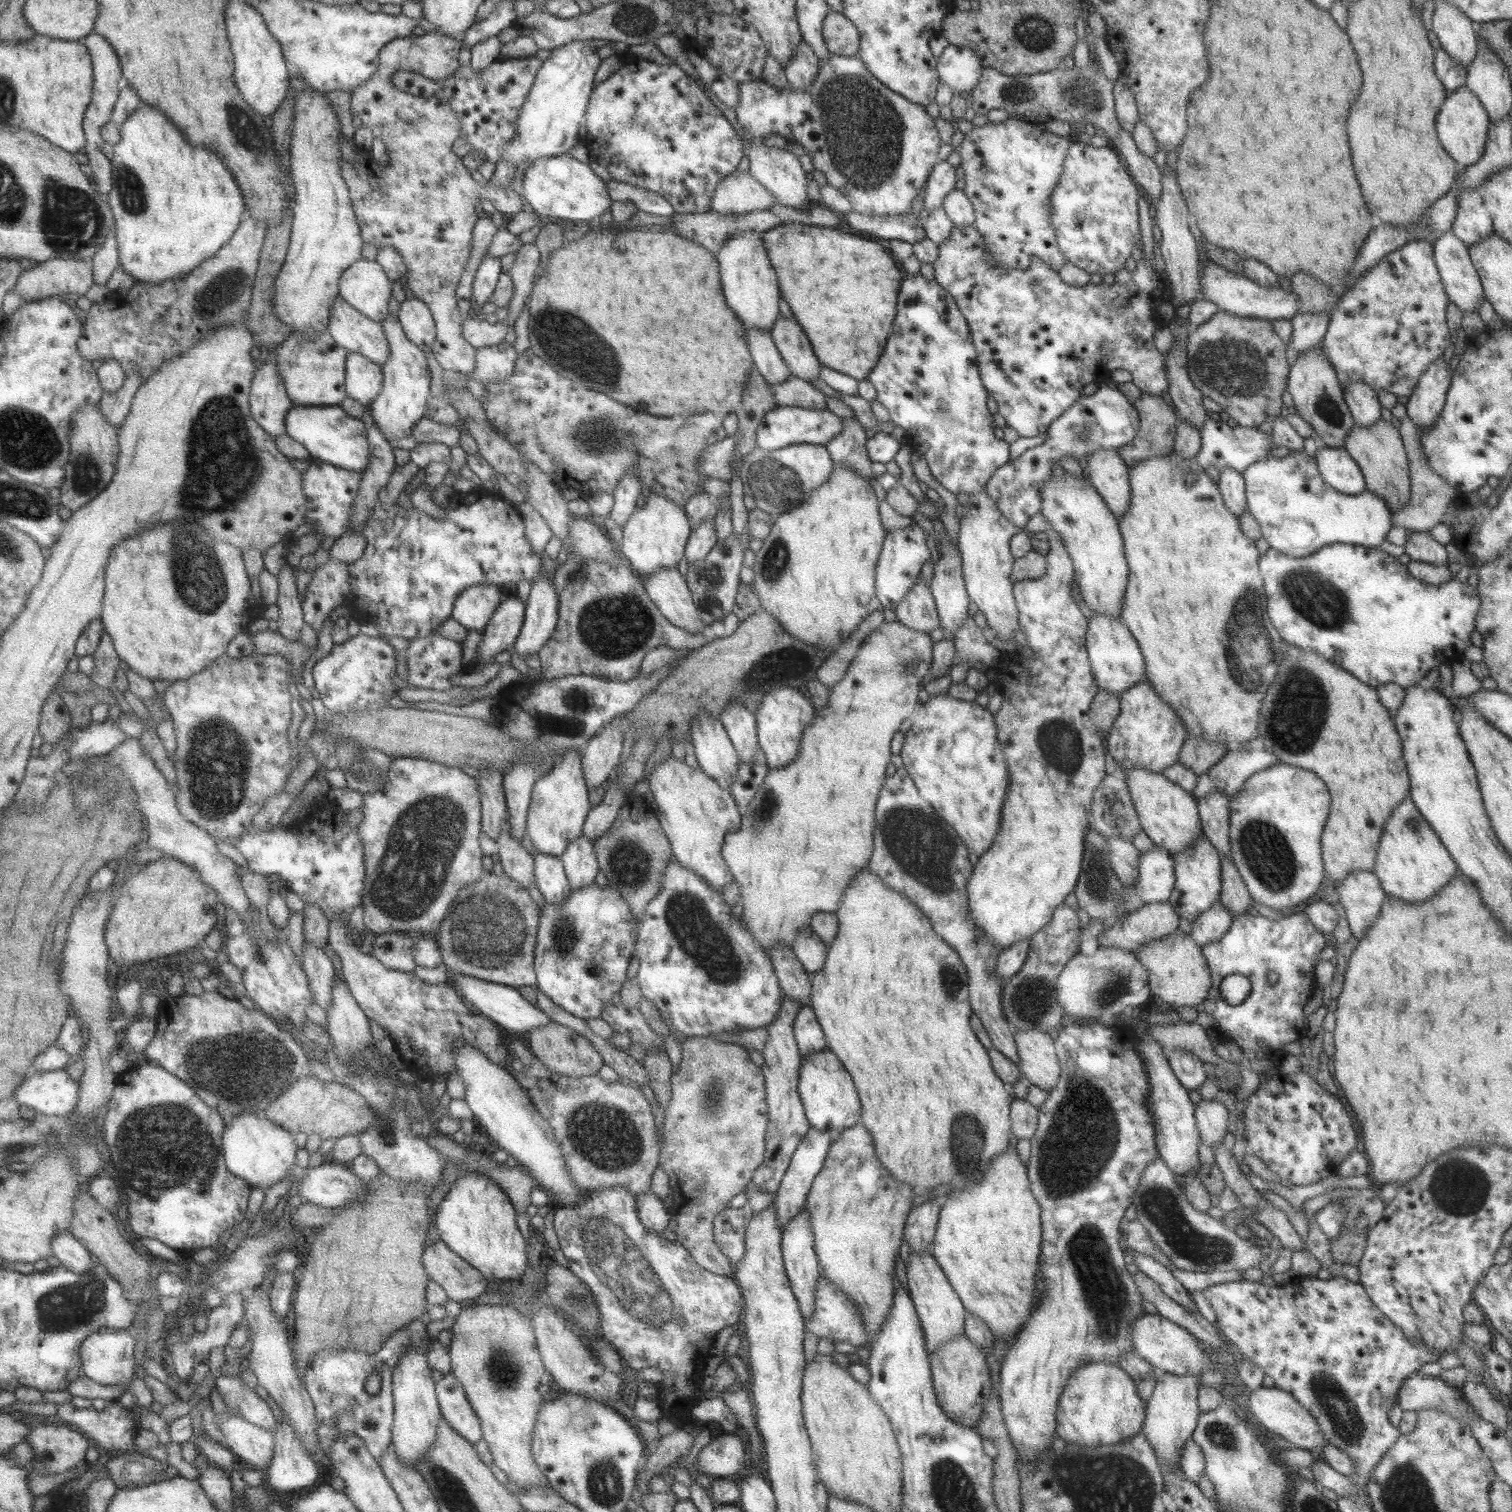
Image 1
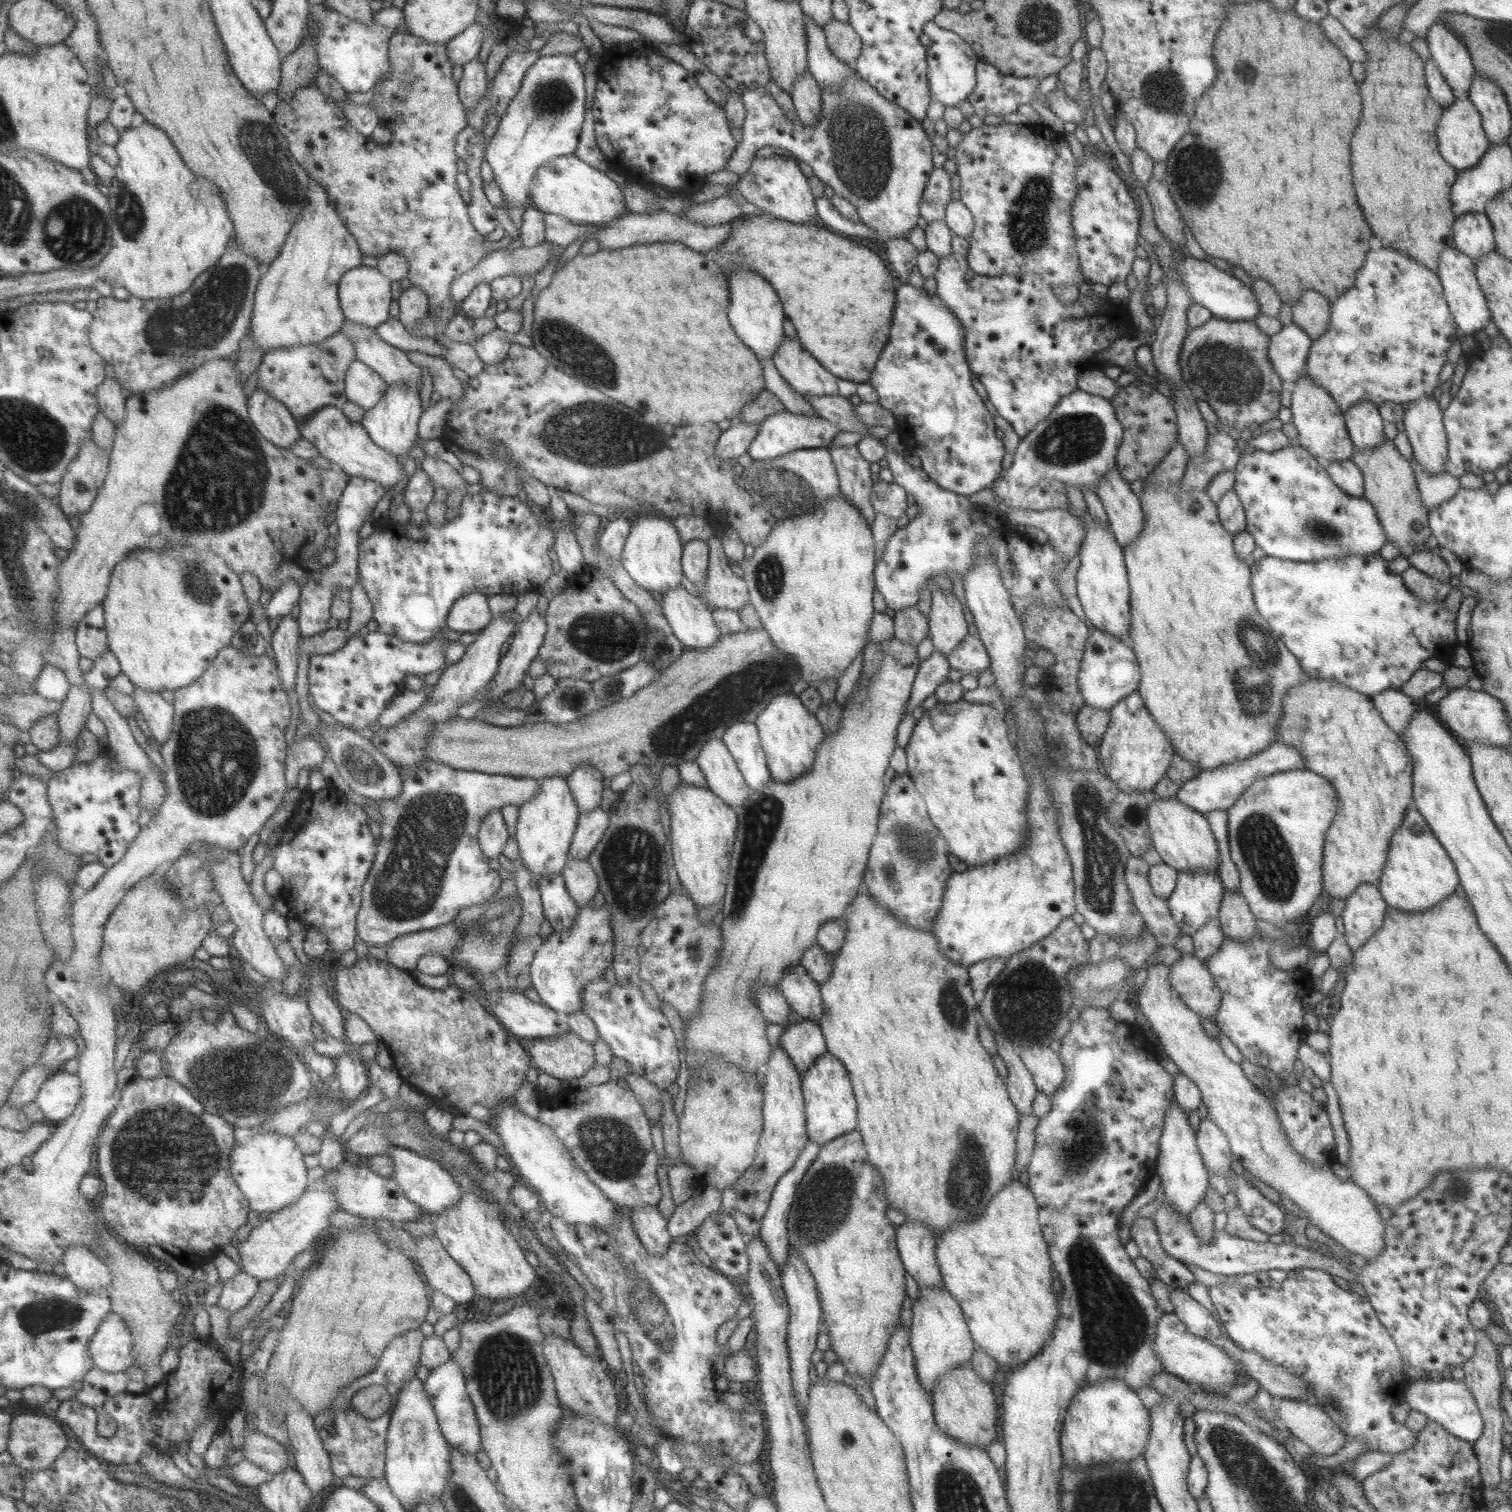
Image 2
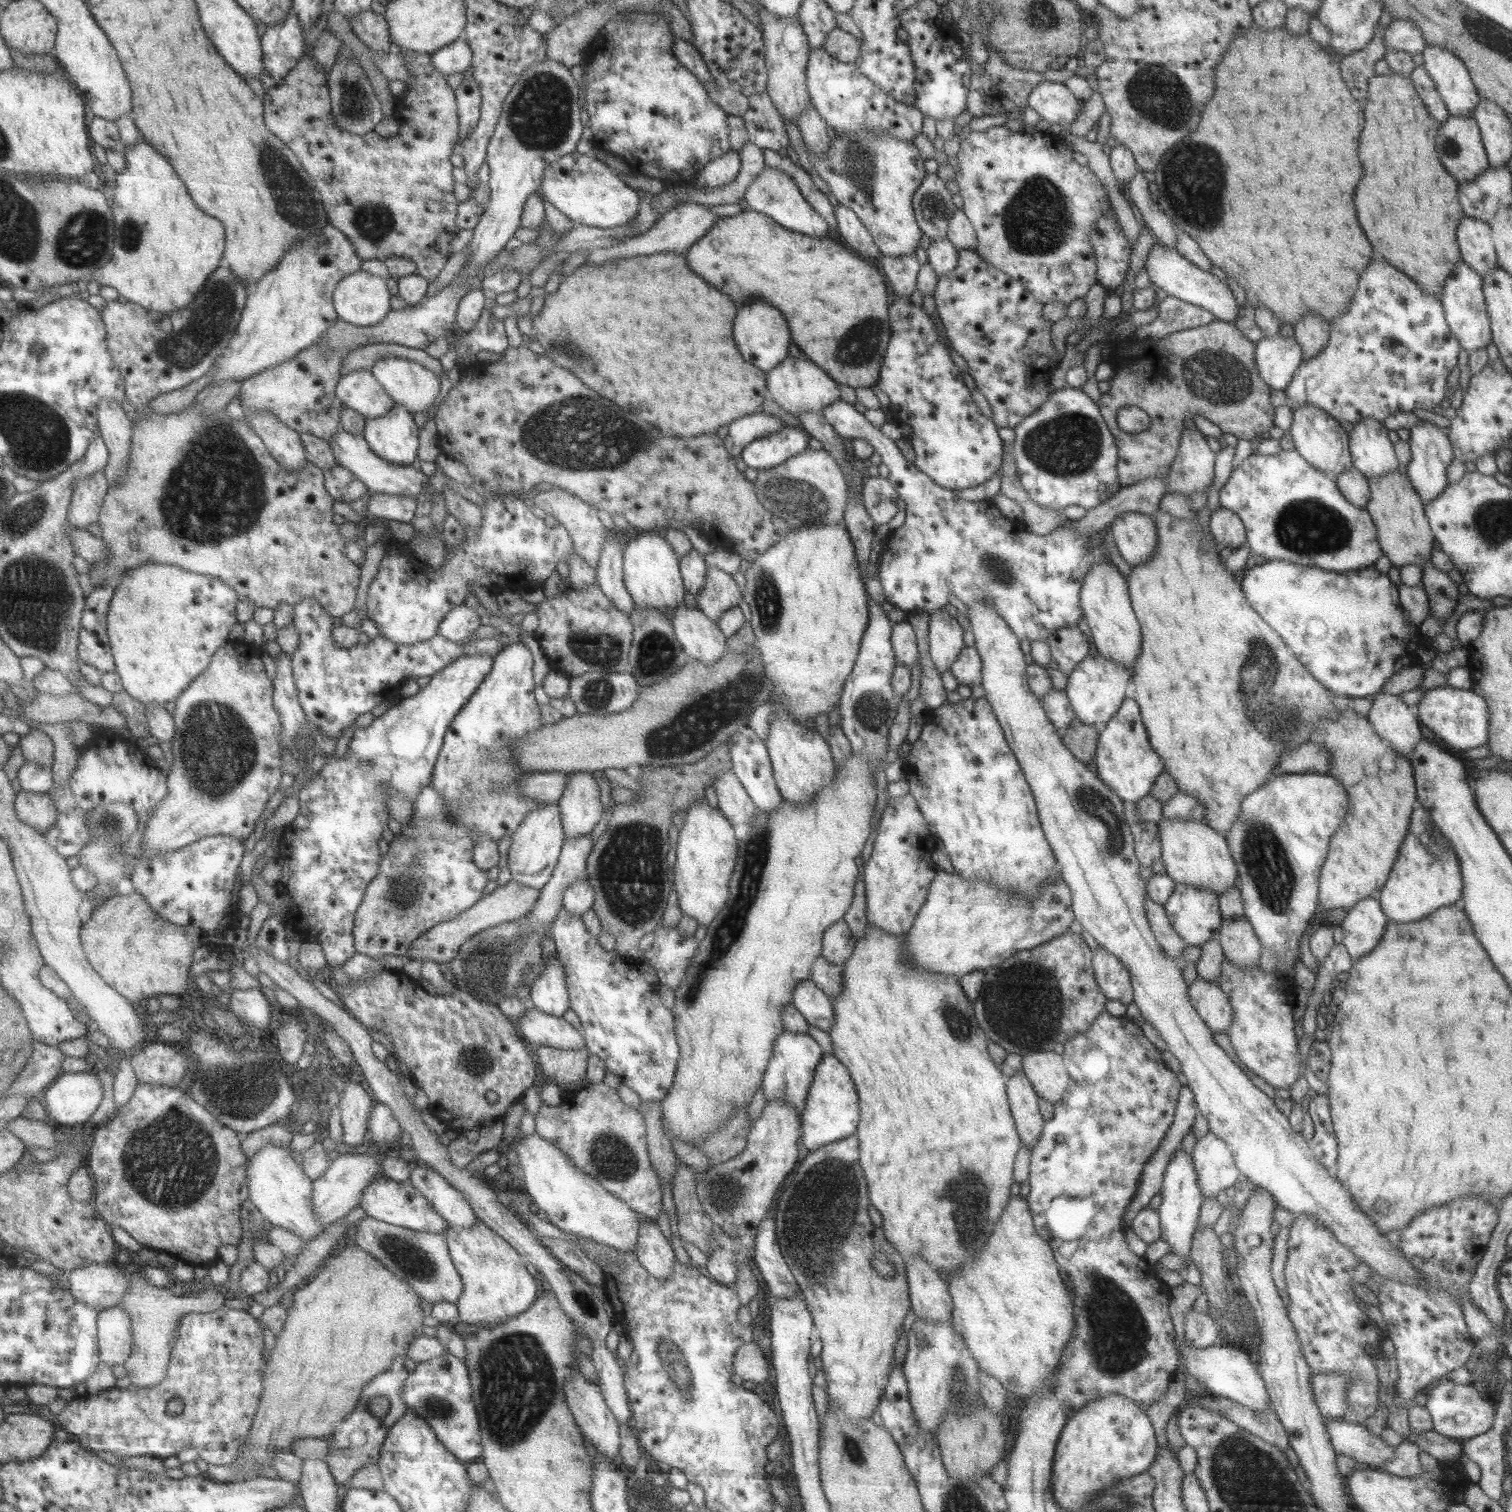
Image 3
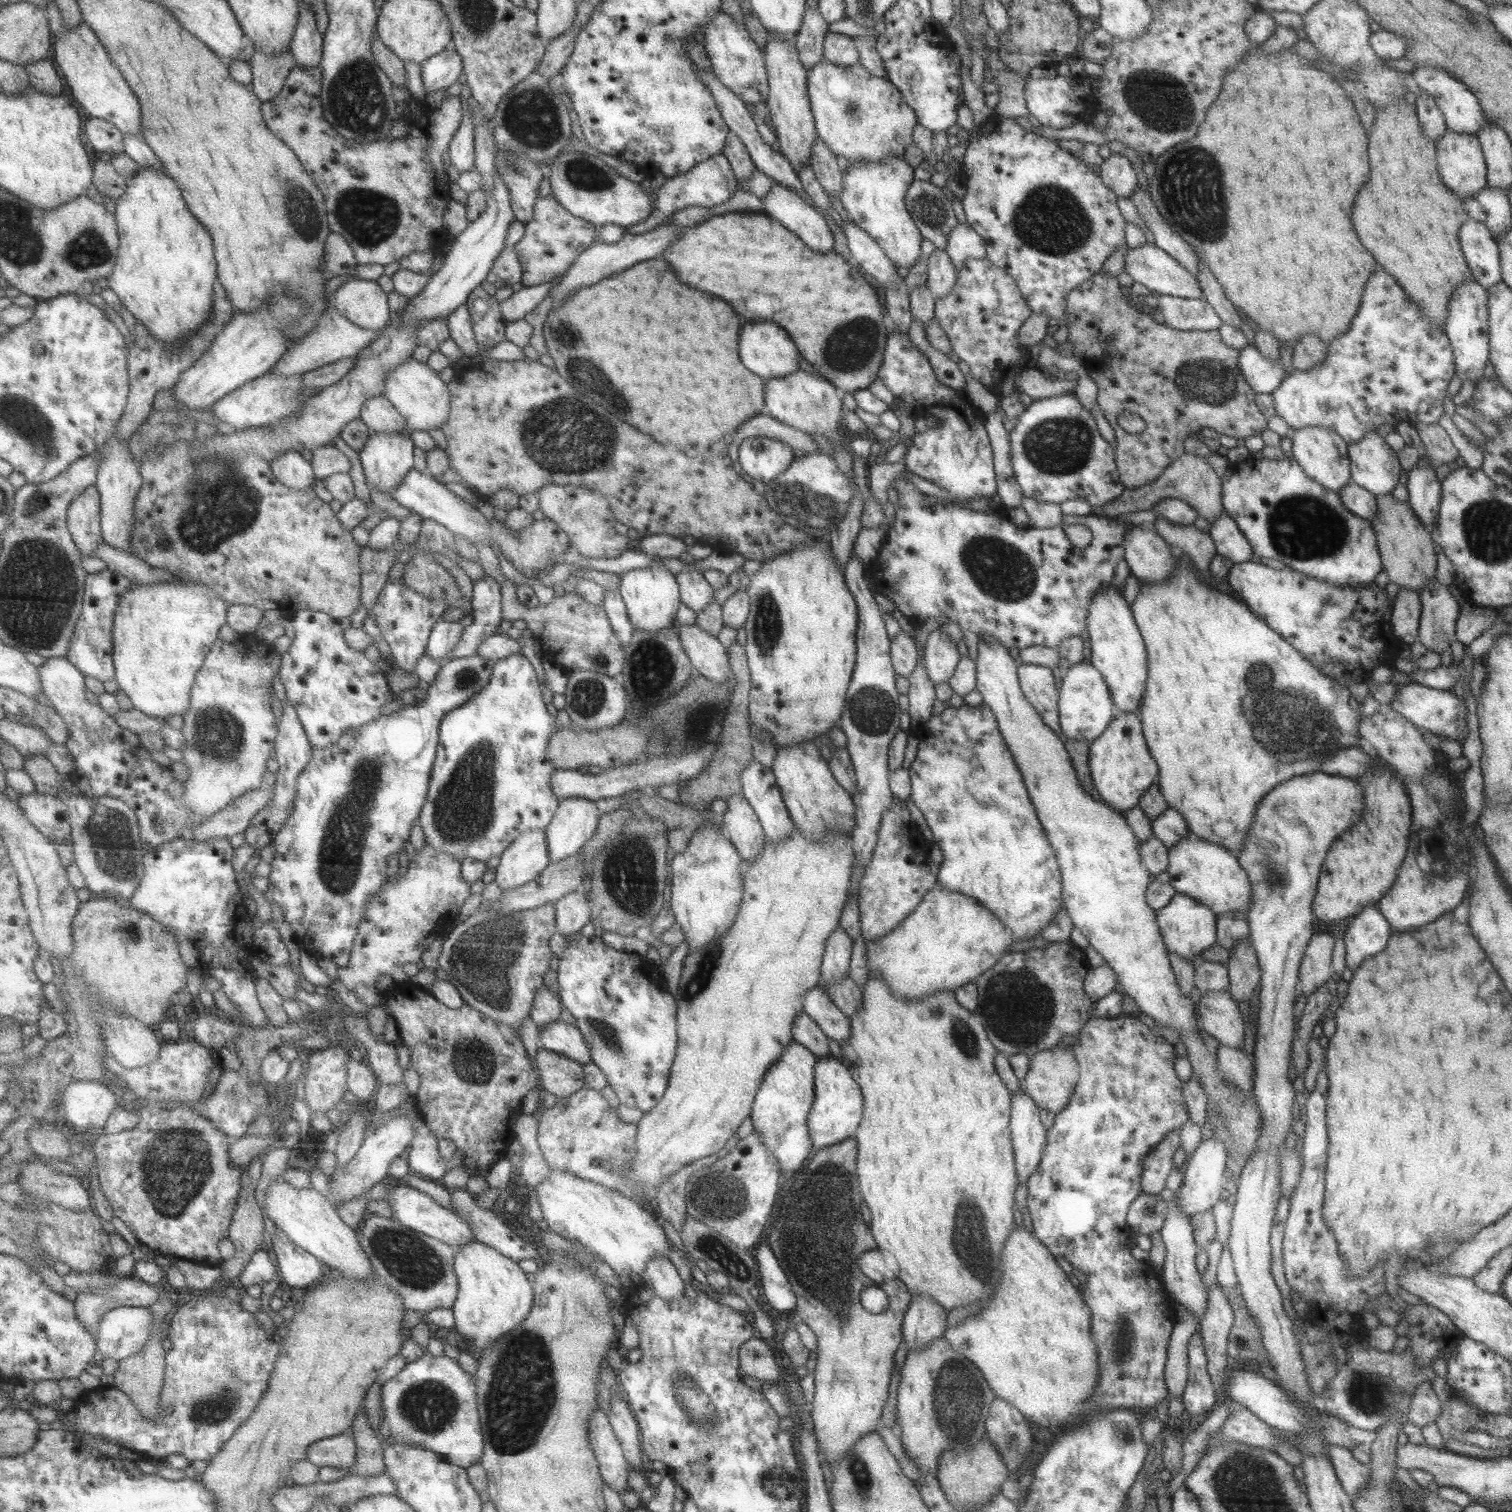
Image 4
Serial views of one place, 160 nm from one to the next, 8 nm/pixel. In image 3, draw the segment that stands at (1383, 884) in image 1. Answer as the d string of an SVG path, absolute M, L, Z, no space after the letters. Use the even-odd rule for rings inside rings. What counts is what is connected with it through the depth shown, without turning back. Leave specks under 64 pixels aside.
M1415 804L1410 814L1407 834L1403 837L1399 847L1397 859L1389 871L1385 884L1378 891L1381 910L1390 922L1407 923L1421 920L1434 910L1449 906L1462 898L1463 881L1459 861L1453 850L1447 848L1451 852L1449 864L1437 864L1427 854L1425 846L1421 846L1417 840L1417 836L1421 834L1419 826L1423 826L1423 830L1427 830L1431 836L1442 836L1442 832L1434 825L1429 813L1420 804Z

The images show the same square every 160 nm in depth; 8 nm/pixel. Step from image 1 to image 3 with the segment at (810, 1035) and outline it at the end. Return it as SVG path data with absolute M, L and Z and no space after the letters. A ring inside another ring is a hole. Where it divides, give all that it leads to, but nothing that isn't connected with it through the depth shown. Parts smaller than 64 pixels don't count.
M784 1030L775 1039L772 1055L761 1082L761 1092L765 1104L771 1101L787 1101L801 1117L805 1109L805 1097L811 1085L817 1063L821 1061L824 1051L817 1045L817 1042L809 1034L797 1034Z

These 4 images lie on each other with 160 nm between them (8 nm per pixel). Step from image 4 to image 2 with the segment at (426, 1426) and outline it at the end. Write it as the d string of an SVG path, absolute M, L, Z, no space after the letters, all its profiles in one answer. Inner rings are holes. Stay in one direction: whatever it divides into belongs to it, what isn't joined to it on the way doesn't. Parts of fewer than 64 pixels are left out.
M449 1358L443 1364L430 1368L422 1387L435 1413L440 1433L450 1448L456 1448L461 1454L475 1455L476 1451L480 1450L479 1425L464 1382L461 1367L453 1358Z

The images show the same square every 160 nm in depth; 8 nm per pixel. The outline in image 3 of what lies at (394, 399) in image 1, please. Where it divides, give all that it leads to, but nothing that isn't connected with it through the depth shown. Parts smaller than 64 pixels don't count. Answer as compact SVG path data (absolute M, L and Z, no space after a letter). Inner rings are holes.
M400 404L379 418L366 420L362 437L385 462L411 465L416 459L417 427L409 410Z

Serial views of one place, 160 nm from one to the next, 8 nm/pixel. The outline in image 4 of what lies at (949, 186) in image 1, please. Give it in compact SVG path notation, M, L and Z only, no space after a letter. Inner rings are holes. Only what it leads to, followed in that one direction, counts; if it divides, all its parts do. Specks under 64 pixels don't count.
M913 180L907 187L904 203L907 212L911 215L913 222L918 228L920 236L933 244L935 249L946 248L947 235L957 225L953 210L951 209L951 196L943 188L929 183L928 181Z

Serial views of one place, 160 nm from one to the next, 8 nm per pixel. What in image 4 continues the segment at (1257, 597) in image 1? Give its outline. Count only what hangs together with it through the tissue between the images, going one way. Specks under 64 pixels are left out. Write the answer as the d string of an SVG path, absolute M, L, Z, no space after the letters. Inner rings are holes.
M1176 556L1176 570L1165 583L1159 584L1140 584L1139 592L1131 604L1130 610L1135 625L1139 629L1143 638L1144 648L1147 656L1147 678L1146 687L1142 696L1141 704L1138 706L1137 716L1142 723L1142 735L1144 736L1149 754L1155 760L1158 771L1155 782L1159 785L1159 792L1169 808L1175 809L1181 817L1183 817L1186 833L1193 834L1201 840L1218 844L1231 853L1239 853L1242 848L1242 842L1248 833L1250 824L1254 819L1254 810L1257 808L1258 802L1267 794L1272 787L1277 784L1289 780L1290 778L1309 774L1320 770L1321 758L1326 758L1332 752L1345 748L1346 746L1357 746L1357 738L1359 738L1358 728L1359 721L1362 716L1355 712L1355 705L1352 703L1351 695L1347 687L1338 685L1329 677L1325 676L1310 660L1301 657L1280 634L1271 630L1265 622L1254 616L1245 604L1241 604L1239 600L1233 599L1229 594L1217 592L1212 587L1210 581L1202 584L1196 578L1194 572L1187 567L1181 557ZM1227 820L1231 822L1234 828L1234 834L1228 836L1217 836L1213 832L1213 824L1218 821Z

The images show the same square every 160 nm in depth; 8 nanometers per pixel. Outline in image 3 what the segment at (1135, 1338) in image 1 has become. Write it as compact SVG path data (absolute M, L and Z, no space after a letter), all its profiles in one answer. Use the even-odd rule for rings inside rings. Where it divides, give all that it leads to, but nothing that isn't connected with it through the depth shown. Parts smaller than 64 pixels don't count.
M1185 1340L1181 1344L1183 1344L1187 1372L1198 1384L1204 1386L1209 1395L1228 1398L1234 1404L1241 1404L1255 1411L1262 1412L1266 1408L1271 1409L1265 1383L1258 1371L1259 1364L1251 1362L1245 1348L1221 1346L1218 1343L1205 1348L1195 1348L1189 1347Z

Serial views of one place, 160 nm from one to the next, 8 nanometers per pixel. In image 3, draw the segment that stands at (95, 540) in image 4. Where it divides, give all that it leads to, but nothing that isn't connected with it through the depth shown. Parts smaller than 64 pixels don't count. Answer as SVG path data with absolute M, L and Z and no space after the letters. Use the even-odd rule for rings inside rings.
M105 471L82 478L75 487L68 519L74 528L89 528L89 524L99 523L101 511L110 489Z

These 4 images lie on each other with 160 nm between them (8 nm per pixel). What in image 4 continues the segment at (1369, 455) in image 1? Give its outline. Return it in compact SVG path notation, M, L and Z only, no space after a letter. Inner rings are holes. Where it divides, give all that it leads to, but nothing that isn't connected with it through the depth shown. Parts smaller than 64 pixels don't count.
M1390 494L1376 497L1377 512L1370 521L1376 534L1378 553L1382 570L1389 582L1397 584L1399 590L1411 590L1419 594L1429 581L1435 580L1435 550L1430 531L1413 514L1408 501L1399 503Z

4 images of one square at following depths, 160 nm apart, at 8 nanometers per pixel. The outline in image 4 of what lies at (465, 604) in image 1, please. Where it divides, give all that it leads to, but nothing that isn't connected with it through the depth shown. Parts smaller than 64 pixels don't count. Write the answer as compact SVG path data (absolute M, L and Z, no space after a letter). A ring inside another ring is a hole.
M437 621L428 636L425 650L427 657L433 659L433 662L447 659L447 655L453 651L454 646L459 642L461 632L463 632L463 628L459 622Z

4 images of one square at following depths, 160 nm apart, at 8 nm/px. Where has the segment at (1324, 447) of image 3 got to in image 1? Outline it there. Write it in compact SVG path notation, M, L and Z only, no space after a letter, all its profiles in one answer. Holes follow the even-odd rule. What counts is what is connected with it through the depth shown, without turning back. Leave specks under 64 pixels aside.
M1320 345L1297 355L1289 367L1286 391L1291 395L1295 413L1314 430L1318 446L1344 448L1344 438L1354 426L1354 422L1344 401L1343 389L1335 377L1335 371L1324 357Z

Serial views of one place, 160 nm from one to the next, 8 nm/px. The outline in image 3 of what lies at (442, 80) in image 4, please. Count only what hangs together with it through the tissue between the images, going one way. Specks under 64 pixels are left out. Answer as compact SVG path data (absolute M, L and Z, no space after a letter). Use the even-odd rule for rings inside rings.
M461 33L451 44L430 54L430 66L442 74L449 76L455 72L463 73L470 66L471 51Z

